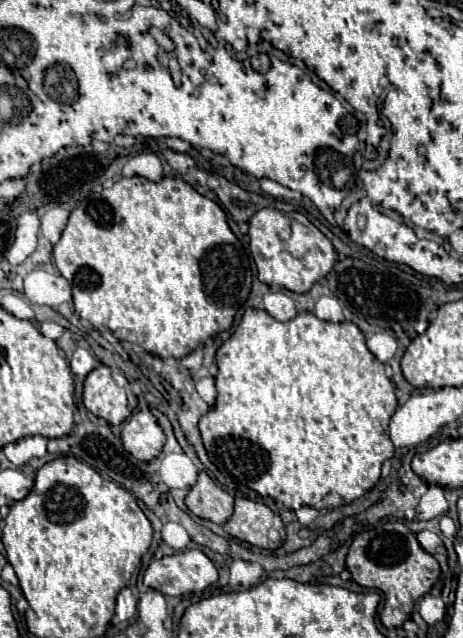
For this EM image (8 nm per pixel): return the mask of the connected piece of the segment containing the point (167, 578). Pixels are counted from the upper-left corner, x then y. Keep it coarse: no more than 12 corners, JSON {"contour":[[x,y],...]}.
{"contour":[[201,550],[153,560],[143,582],[165,596],[201,592],[217,568]]}

